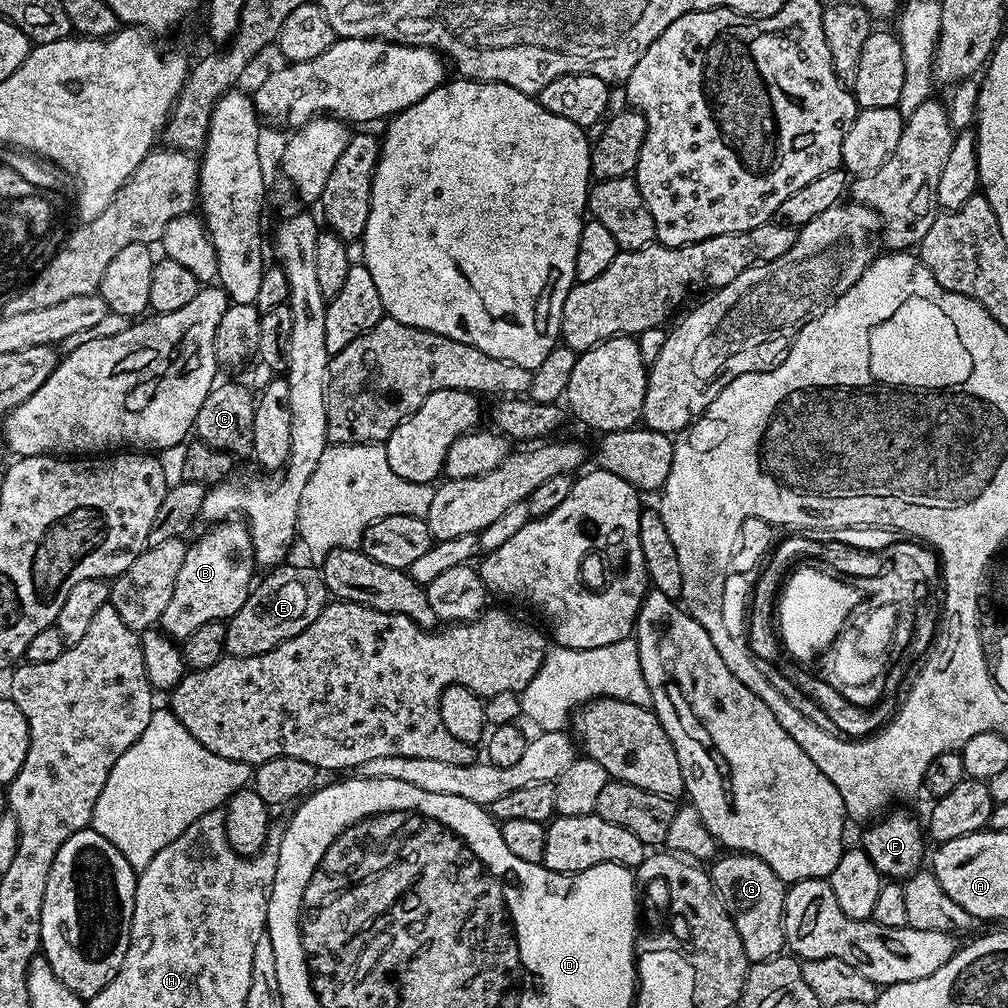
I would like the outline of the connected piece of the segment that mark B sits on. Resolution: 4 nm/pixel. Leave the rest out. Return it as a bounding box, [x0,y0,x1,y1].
[159,518,258,642]

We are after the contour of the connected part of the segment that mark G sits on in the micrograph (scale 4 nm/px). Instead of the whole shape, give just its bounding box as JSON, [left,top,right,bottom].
[710,852,785,964]

